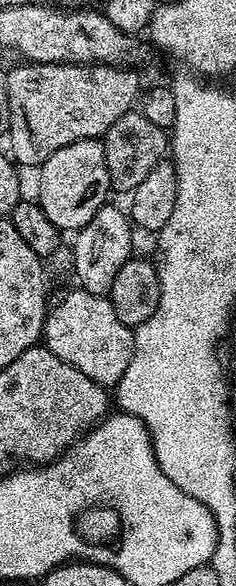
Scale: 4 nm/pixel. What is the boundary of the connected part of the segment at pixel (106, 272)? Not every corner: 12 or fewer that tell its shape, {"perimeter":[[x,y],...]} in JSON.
{"perimeter":[[106,205],[72,236],[80,290],[108,296],[134,228]]}

